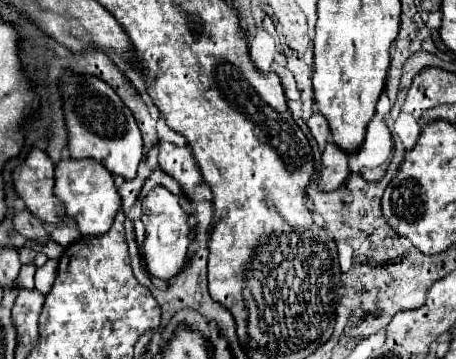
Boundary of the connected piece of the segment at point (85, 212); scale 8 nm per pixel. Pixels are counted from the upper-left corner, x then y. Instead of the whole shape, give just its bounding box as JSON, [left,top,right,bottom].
[54,159,120,237]

